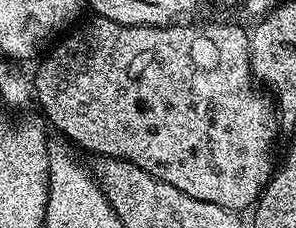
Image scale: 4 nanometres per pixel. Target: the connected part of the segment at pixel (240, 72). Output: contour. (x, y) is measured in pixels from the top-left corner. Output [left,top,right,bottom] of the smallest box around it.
[31,16,279,212]

